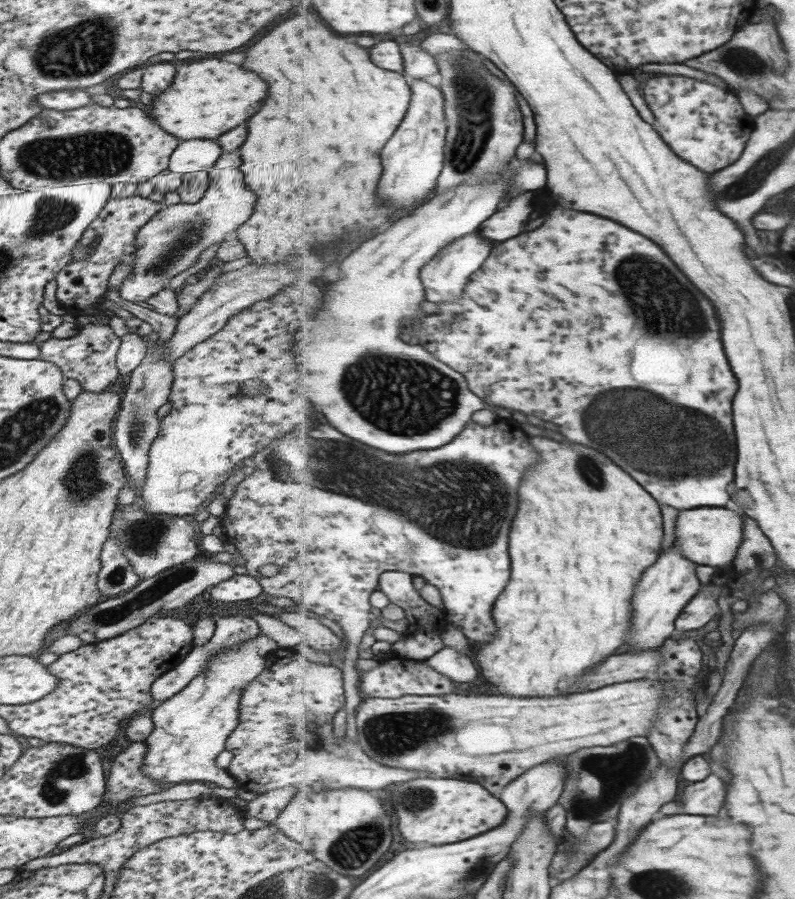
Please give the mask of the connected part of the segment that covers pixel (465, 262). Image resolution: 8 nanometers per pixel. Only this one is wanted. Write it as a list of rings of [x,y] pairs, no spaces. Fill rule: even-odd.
[[[479,232],[469,233],[458,241],[451,242],[449,246],[435,255],[434,259],[427,264],[427,270],[422,270],[422,281],[427,286],[427,298],[431,302],[449,302],[463,296],[463,290],[469,282],[469,278],[483,266],[483,262],[489,258],[493,244],[491,240],[485,240]]]

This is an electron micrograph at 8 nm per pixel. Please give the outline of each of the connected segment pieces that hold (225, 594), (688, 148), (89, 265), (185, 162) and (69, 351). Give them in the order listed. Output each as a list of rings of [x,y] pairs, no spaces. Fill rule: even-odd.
[[[233,574],[227,580],[219,582],[210,591],[211,598],[219,602],[241,602],[251,600],[261,594],[257,579],[245,574]]]
[[[657,76],[647,82],[647,102],[657,116],[655,128],[683,160],[705,172],[717,172],[737,162],[753,132],[747,128],[751,118],[745,114],[741,100],[733,92],[737,90],[729,92],[715,84],[687,76]],[[717,134],[721,134],[721,140],[715,140],[719,138]]]
[[[132,195],[130,197],[109,199],[98,215],[81,233],[76,244],[92,246],[93,254],[85,260],[70,260],[54,276],[56,288],[55,298],[65,313],[71,316],[99,316],[95,310],[98,304],[105,302],[103,293],[107,289],[107,279],[116,264],[125,262],[132,267],[135,257],[135,235],[165,207],[163,202],[153,202],[149,197]]]
[[[211,139],[187,140],[173,149],[167,169],[180,175],[188,172],[207,171],[213,167],[219,156],[221,156],[220,146]]]
[[[101,323],[79,325],[75,336],[69,338],[51,338],[38,344],[39,354],[36,359],[49,361],[61,371],[64,379],[76,380],[83,391],[101,392],[117,378],[116,354],[120,337],[112,333],[111,327]]]

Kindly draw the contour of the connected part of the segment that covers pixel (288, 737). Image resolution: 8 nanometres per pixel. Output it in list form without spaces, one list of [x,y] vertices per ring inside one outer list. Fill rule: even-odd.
[[[279,649],[271,652],[267,655],[264,662],[265,668],[241,691],[239,708],[238,708],[238,723],[233,731],[229,733],[227,740],[224,742],[224,749],[227,752],[231,752],[231,760],[226,769],[227,776],[233,778],[238,784],[238,788],[241,790],[251,790],[255,793],[264,793],[272,791],[277,788],[285,786],[295,787],[295,791],[308,791],[307,786],[311,786],[311,790],[339,790],[339,788],[363,788],[363,790],[383,790],[391,784],[397,784],[397,782],[409,782],[409,780],[415,780],[419,778],[427,778],[431,774],[423,774],[423,772],[417,772],[415,770],[405,770],[404,768],[387,768],[387,766],[381,766],[379,762],[371,760],[371,757],[366,754],[360,742],[347,740],[337,740],[335,734],[333,734],[333,718],[339,710],[343,709],[347,698],[345,698],[345,680],[343,680],[343,672],[341,669],[331,665],[325,666],[325,664],[319,664],[318,662],[311,662],[311,660],[297,660],[294,654],[291,654],[290,650]]]

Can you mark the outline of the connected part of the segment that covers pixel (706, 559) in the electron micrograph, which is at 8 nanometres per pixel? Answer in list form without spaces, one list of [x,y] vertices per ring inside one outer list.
[[[705,507],[681,512],[675,522],[675,542],[681,554],[697,564],[726,567],[734,562],[744,541],[743,515],[725,507]]]

